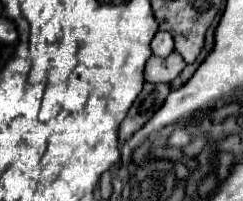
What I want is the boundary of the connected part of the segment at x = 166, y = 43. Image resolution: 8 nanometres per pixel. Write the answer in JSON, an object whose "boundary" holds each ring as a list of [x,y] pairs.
{"boundary":[[[158,31],[150,43],[152,47],[152,55],[156,57],[168,57],[172,51],[174,51],[174,41],[172,41],[172,35],[166,33],[166,31]]]}

